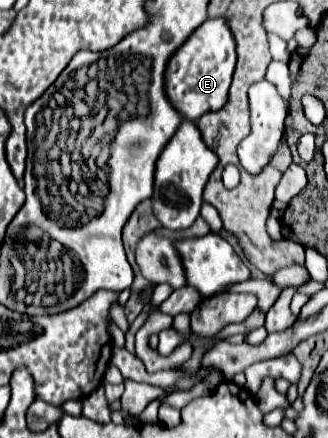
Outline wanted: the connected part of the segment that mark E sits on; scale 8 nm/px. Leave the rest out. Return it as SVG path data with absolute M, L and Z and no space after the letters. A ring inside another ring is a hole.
M208 19L202 23L190 39L172 55L166 71L166 93L184 119L196 121L208 111L218 111L226 105L228 87L232 83L232 73L236 67L236 41L228 23L220 19Z

